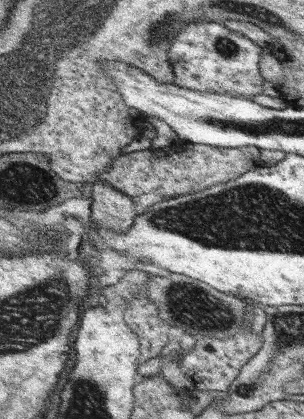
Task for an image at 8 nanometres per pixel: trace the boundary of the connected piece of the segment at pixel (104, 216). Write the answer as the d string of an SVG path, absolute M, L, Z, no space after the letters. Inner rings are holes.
M99 179L90 184L89 191L94 200L91 221L95 230L110 228L122 233L134 226L141 209L133 197Z

